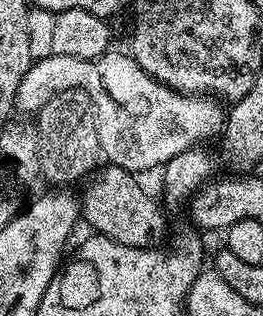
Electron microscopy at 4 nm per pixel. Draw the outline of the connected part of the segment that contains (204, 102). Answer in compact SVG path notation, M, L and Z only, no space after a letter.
M110 51L103 56L91 59L74 59L72 55L59 55L53 52L47 58L34 60L29 66L27 75L23 75L23 83L19 85L17 92L16 112L38 114L40 109L55 95L63 91L81 89L95 103L97 122L99 123L99 143L104 160L110 165L123 167L129 173L142 175L148 169L160 170L175 155L179 155L188 149L198 148L201 141L209 141L213 136L220 134L225 128L227 109L220 100L209 95L190 95L188 93L176 93L171 87L159 83L128 52L116 53Z

